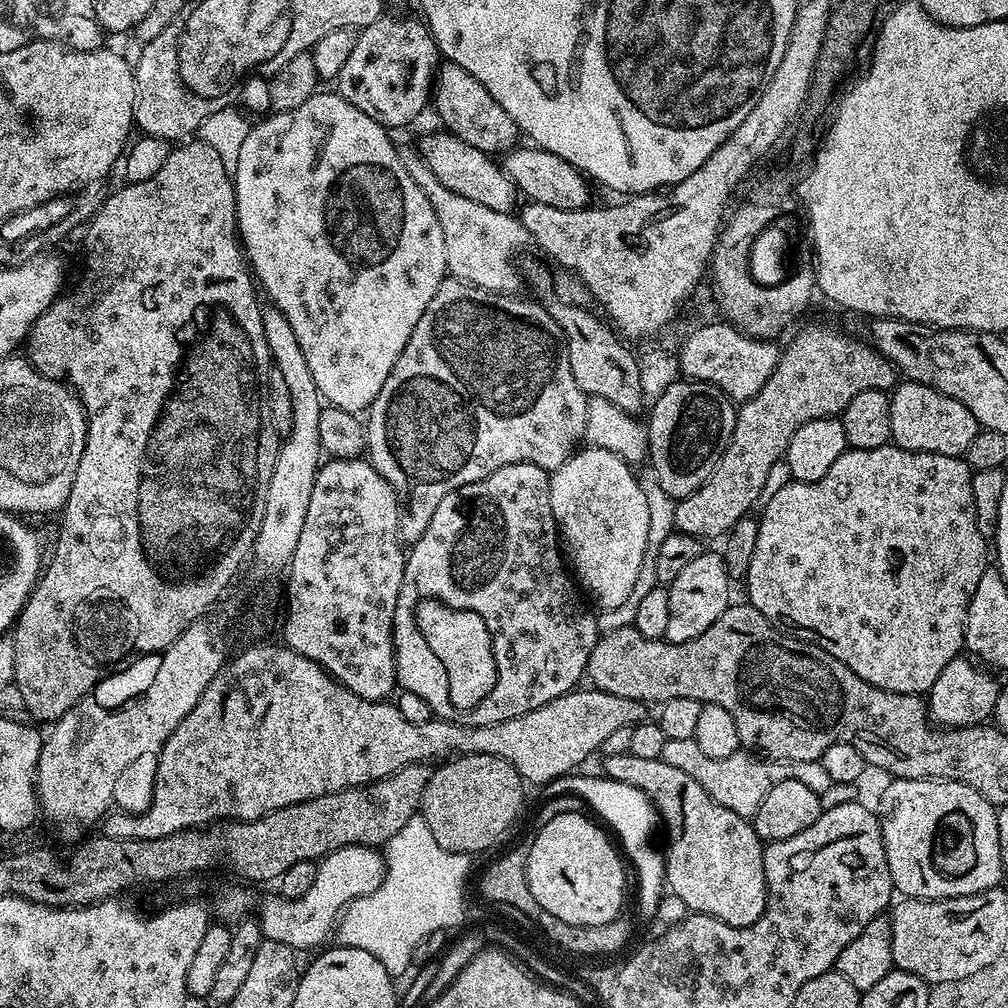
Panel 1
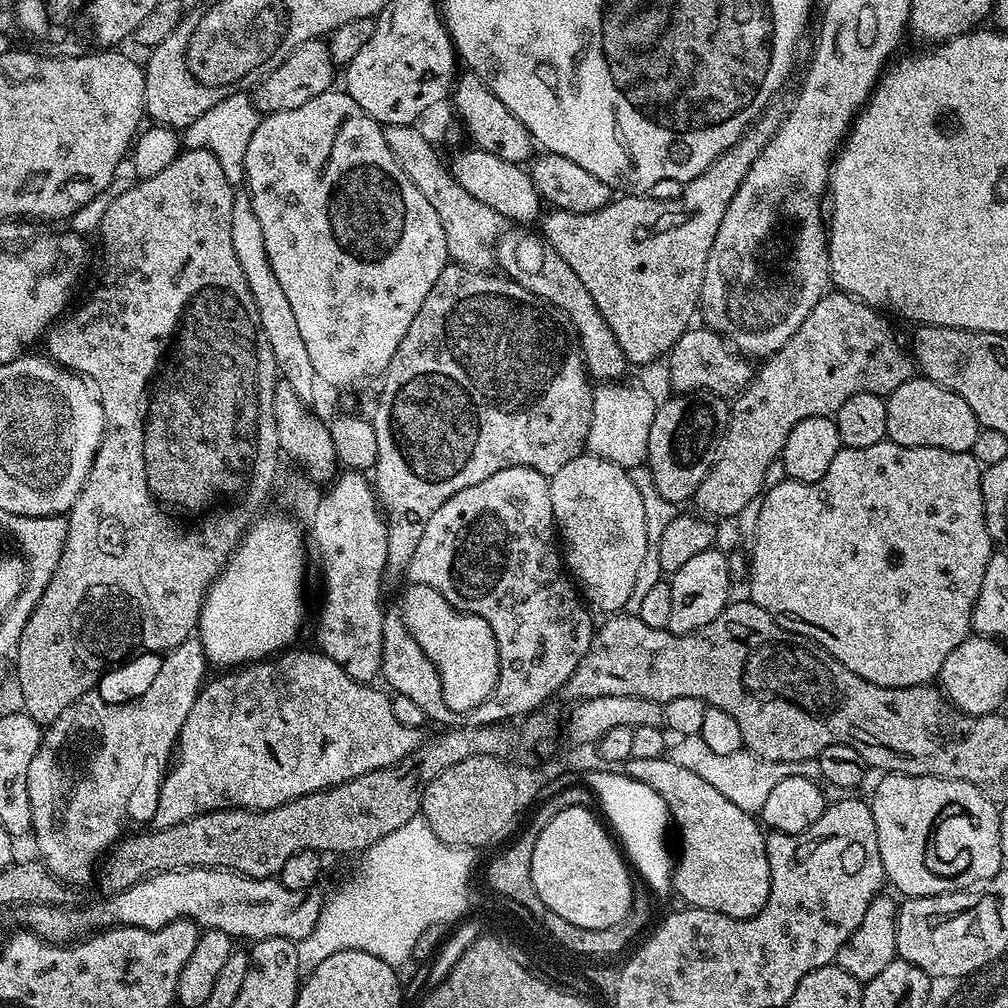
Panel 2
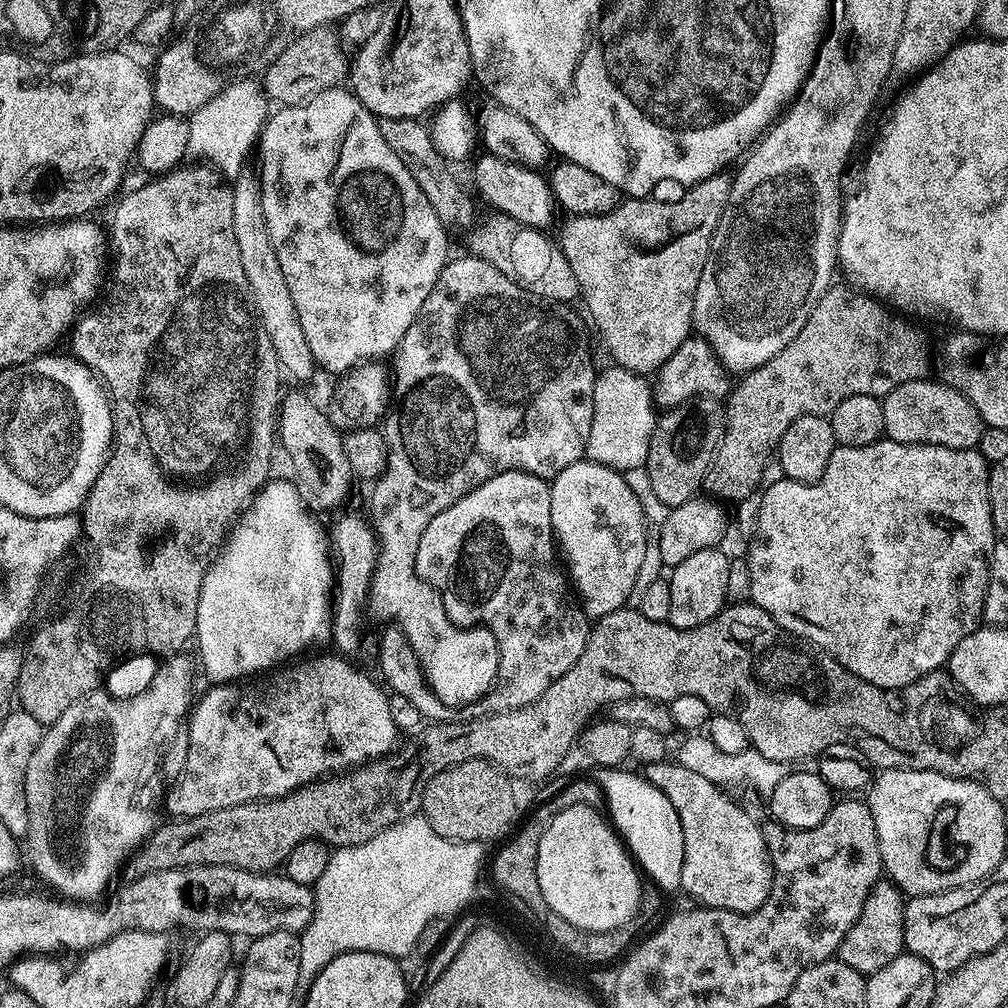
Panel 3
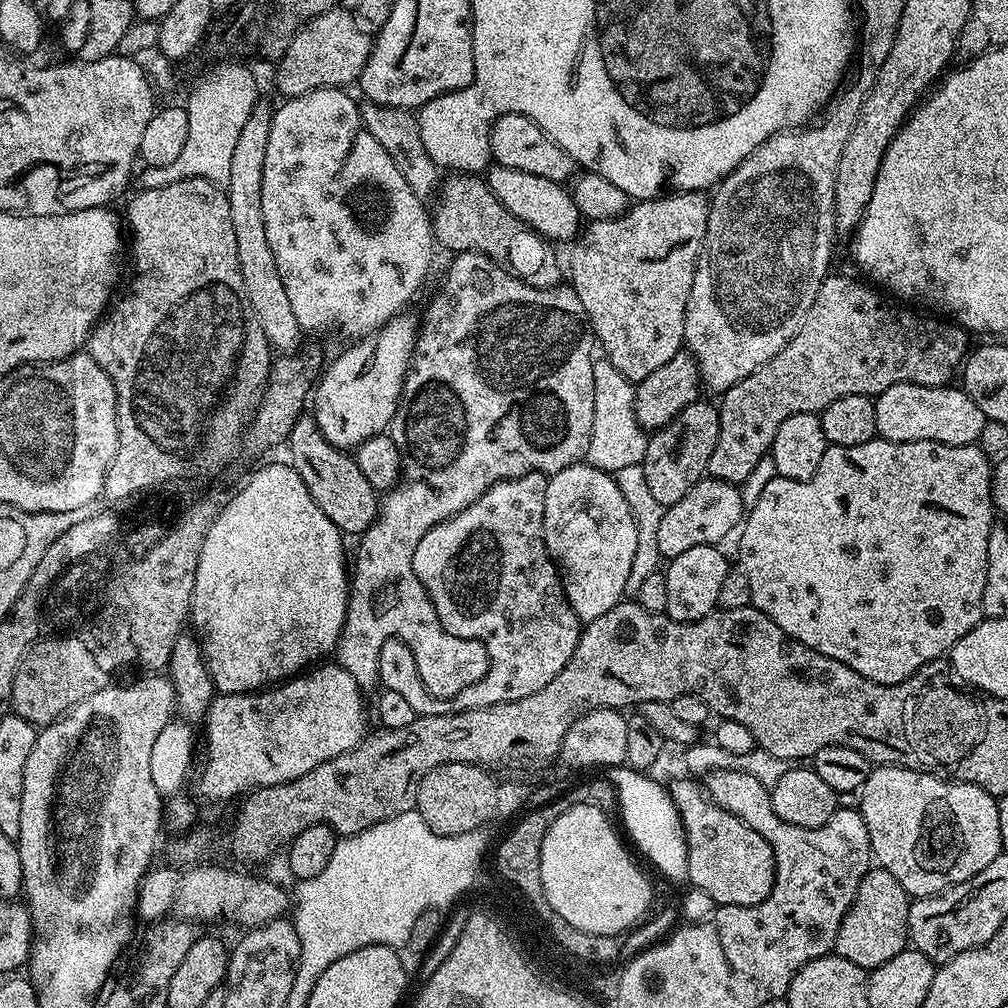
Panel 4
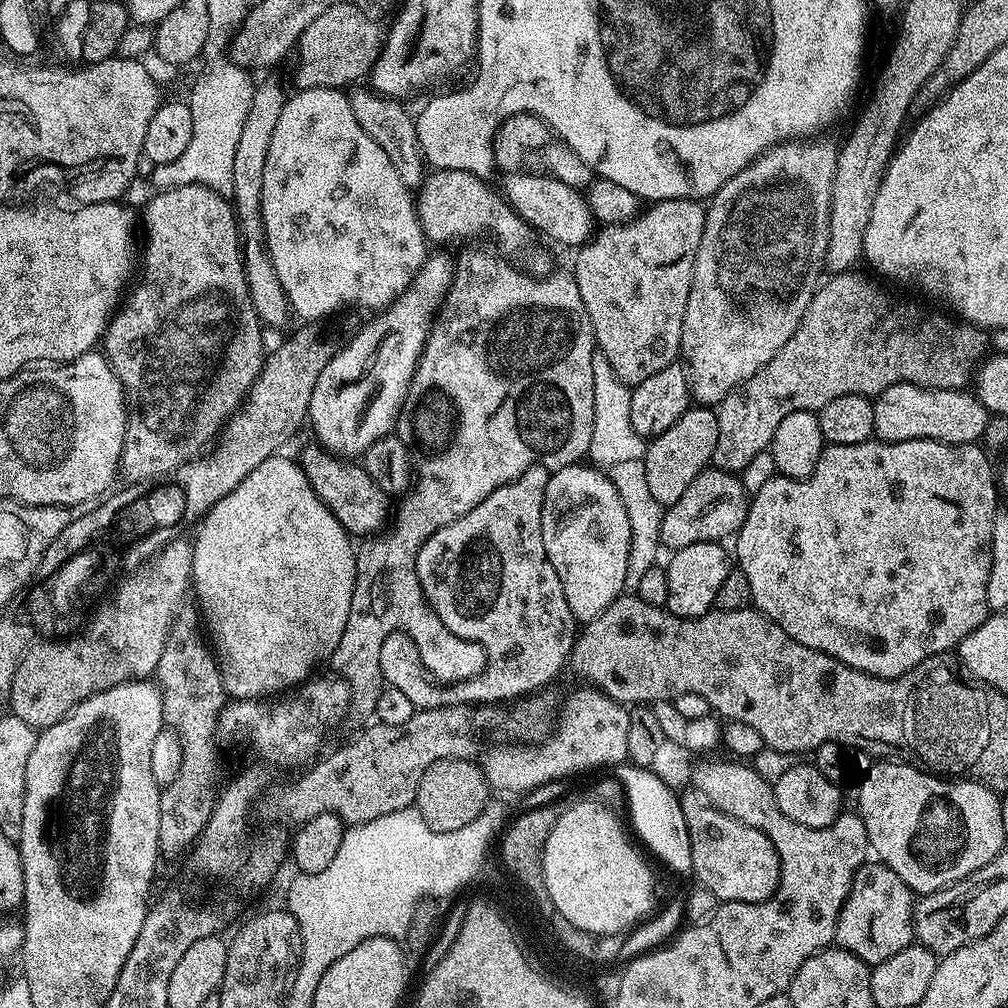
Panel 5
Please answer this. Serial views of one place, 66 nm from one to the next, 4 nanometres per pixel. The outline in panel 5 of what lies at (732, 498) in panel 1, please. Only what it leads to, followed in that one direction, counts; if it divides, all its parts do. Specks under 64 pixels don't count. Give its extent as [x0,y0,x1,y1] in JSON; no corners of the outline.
[712,270,986,474]

